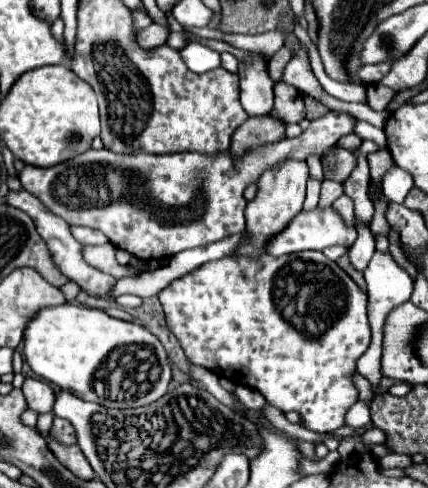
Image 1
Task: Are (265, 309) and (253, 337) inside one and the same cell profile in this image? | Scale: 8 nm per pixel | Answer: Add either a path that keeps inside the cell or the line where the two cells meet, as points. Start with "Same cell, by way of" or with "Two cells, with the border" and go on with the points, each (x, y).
Same cell, by way of (244, 319)

